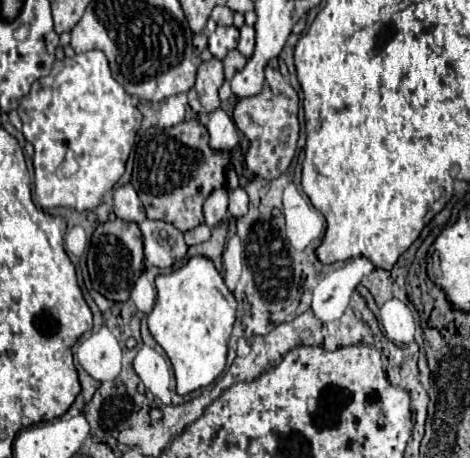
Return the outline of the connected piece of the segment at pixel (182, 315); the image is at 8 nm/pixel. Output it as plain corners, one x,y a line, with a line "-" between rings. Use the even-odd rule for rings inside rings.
193,256
183,266
155,278
157,302
149,314
149,330
167,352
175,378
177,392
189,394
215,382
227,362
227,344
235,324
237,300
225,286
215,264
205,256

